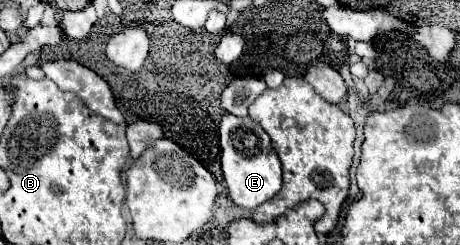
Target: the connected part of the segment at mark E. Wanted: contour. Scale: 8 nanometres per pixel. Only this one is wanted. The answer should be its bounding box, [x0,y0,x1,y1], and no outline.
[220,113,282,209]

